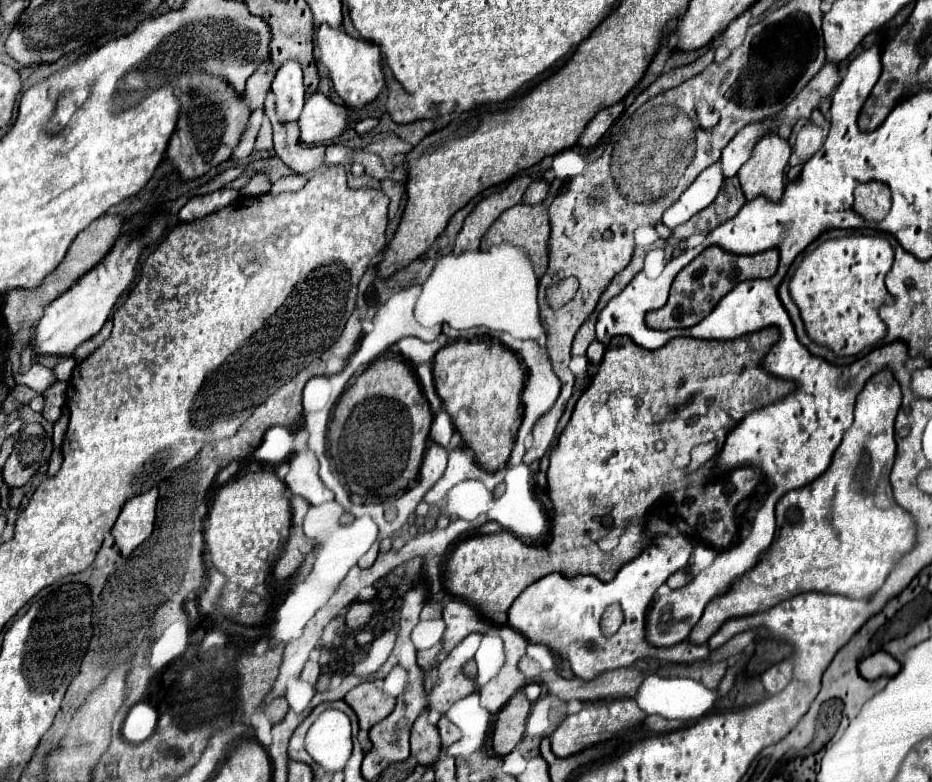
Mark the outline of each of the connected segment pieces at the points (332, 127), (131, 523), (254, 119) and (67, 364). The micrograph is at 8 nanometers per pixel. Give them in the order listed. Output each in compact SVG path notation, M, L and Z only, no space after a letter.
M315 92L305 100L299 118L299 140L303 144L325 144L347 128L347 118L345 104L335 104L321 92Z
M151 488L143 494L137 494L125 502L121 514L111 530L115 544L121 554L127 558L145 538L153 532L157 506L157 488Z
M259 108L251 113L249 127L243 133L237 147L233 150L230 161L240 161L246 159L255 147L256 137L261 127L264 108Z
M63 360L61 364L57 364L57 366L55 366L55 370L53 370L53 372L57 374L57 378L59 378L59 380L67 382L67 380L71 378L71 372L73 372L75 364L77 364L75 360Z

